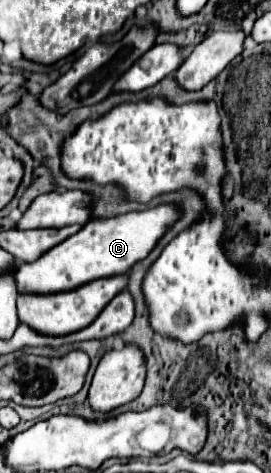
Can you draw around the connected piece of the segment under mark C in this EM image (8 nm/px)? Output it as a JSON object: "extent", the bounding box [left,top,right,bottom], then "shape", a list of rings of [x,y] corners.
{"extent":[17,204,181,294],"shape":[[[159,204],[147,210],[135,210],[105,220],[91,220],[77,234],[69,236],[65,242],[57,244],[35,262],[21,264],[17,270],[17,288],[19,292],[55,294],[73,290],[97,278],[125,274],[135,262],[149,256],[155,244],[179,218],[181,208],[177,204]]]}

